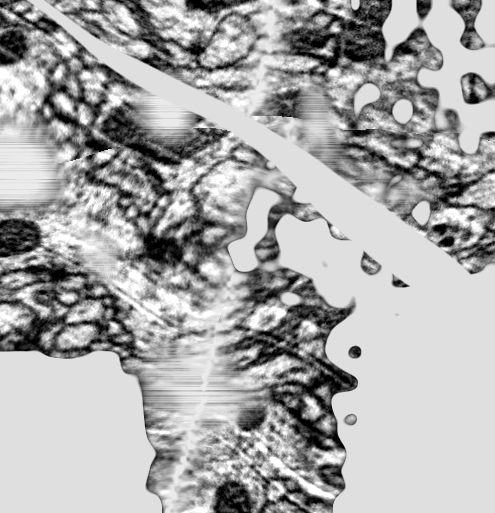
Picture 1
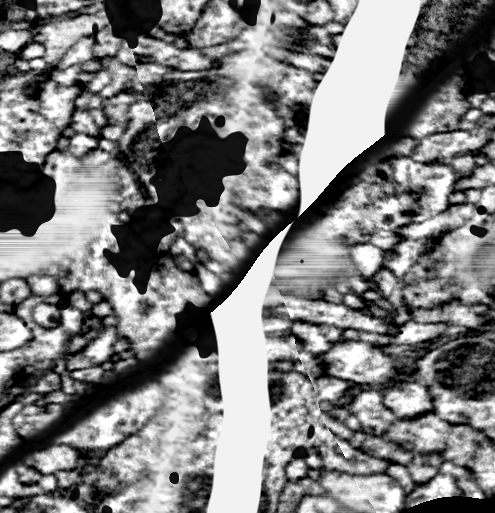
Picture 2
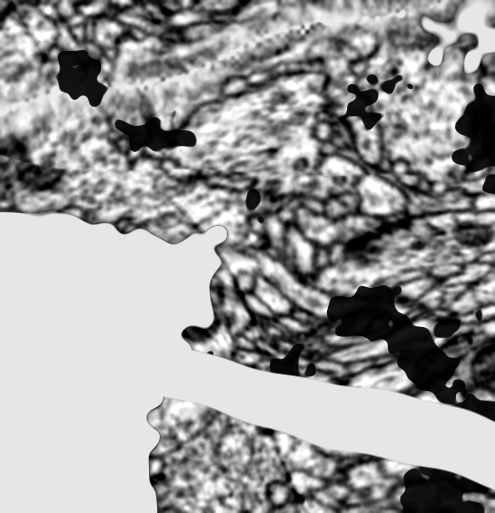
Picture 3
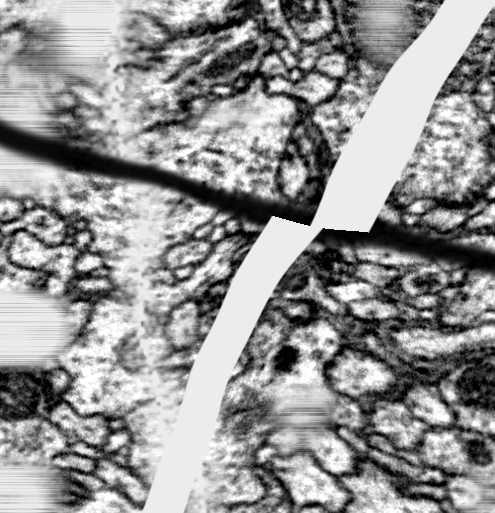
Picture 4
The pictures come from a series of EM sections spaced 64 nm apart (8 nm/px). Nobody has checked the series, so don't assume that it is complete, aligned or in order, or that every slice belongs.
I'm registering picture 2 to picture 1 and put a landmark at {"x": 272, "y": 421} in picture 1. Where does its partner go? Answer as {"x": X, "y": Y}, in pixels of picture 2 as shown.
{"x": 291, "y": 402}

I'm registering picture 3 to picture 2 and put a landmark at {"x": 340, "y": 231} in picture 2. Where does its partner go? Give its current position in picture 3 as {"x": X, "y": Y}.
{"x": 378, "y": 275}

